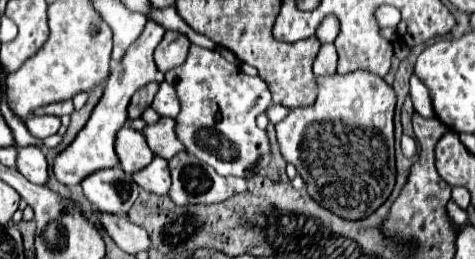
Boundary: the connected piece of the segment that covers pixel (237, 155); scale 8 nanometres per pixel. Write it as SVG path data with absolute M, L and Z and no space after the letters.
M192 43L188 51L188 59L180 67L168 71L166 81L170 81L170 85L176 87L178 97L180 97L182 111L176 117L178 137L190 155L208 163L220 175L236 175L236 177L246 177L246 179L254 177L260 169L264 169L270 163L272 159L270 141L268 141L266 131L258 129L256 117L270 107L272 97L270 97L268 85L260 77L248 77L238 65L228 63L218 51L204 49Z

